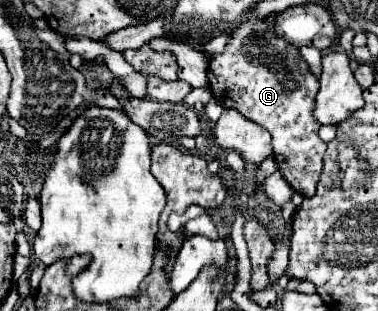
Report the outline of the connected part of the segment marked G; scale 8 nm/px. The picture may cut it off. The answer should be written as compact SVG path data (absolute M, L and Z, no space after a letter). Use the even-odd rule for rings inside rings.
M272 16L264 20L250 18L242 26L228 28L232 36L226 50L210 58L210 88L222 106L240 110L246 118L272 134L280 174L302 198L312 198L326 152L326 142L318 136L322 124L314 118L318 80L300 58L298 48L284 42L284 38L276 38L276 34L268 34L268 26L272 26Z

